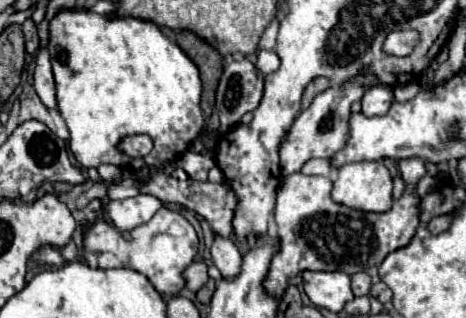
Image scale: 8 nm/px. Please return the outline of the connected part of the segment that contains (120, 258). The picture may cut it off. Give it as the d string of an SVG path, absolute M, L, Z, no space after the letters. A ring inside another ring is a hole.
M162 207L148 223L138 225L128 231L128 237L124 237L124 231L118 229L114 223L98 219L94 223L86 223L82 229L84 235L84 263L92 269L110 269L110 267L124 267L134 269L148 277L148 281L154 285L158 293L176 295L184 287L182 271L188 267L196 253L198 253L198 237L194 227L188 223L188 219L168 207ZM172 225L182 227L182 235L174 237L170 233Z

